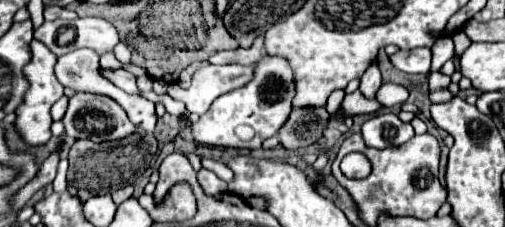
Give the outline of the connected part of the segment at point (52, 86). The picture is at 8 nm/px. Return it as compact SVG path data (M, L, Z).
M32 40L30 44L32 48L32 60L28 62L28 66L24 68L24 74L26 78L30 80L30 88L24 96L24 102L18 106L16 114L16 128L18 132L22 134L22 138L28 142L28 144L44 144L50 140L50 124L52 124L52 118L50 118L50 108L56 100L62 98L62 84L54 78L54 62L56 62L56 56L38 40Z

